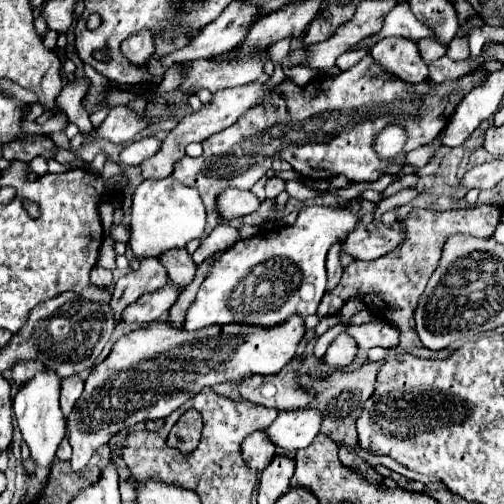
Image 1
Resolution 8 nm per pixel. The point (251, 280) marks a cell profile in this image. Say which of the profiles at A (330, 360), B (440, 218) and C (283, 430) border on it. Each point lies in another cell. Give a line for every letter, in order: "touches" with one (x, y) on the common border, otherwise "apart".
A: apart
B: touches (320, 301)
C: apart

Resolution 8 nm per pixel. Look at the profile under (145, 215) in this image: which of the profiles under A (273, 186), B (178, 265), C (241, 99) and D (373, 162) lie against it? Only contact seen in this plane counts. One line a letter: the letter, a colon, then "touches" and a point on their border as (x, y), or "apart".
A: apart
B: touches (170, 248)
C: touches (157, 178)
D: touches (194, 188)

